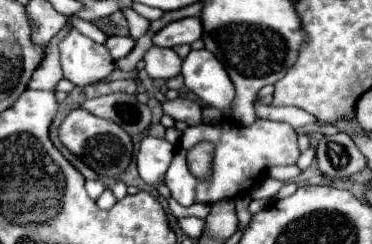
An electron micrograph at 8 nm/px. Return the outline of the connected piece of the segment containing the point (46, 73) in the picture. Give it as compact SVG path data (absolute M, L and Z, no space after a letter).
M67 20L67 24L59 30L59 34L55 38L51 38L47 42L45 50L47 54L43 56L43 62L39 62L39 66L35 68L31 80L29 80L29 88L37 88L37 90L55 90L55 84L63 78L61 76L61 66L59 66L59 48L57 44L61 42L61 38L67 36L67 32L71 30L71 20Z

